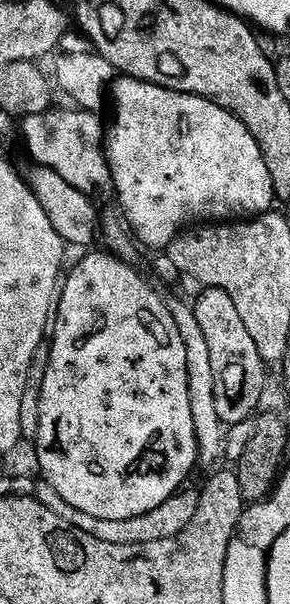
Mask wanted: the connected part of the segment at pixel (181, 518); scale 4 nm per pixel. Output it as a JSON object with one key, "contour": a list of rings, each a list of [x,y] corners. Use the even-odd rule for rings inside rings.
{"contour":[[[42,482],[39,485],[36,499],[48,506],[48,510],[56,514],[56,518],[64,518],[68,526],[84,530],[84,534],[92,534],[92,538],[100,538],[100,542],[112,542],[112,546],[140,546],[144,542],[164,542],[164,538],[176,538],[176,534],[180,534],[180,530],[184,530],[184,526],[192,522],[198,509],[199,493],[179,490],[172,498],[168,498],[168,502],[160,502],[156,510],[148,510],[148,514],[140,514],[136,518],[92,518],[92,514],[84,514],[76,510],[76,506],[68,506],[68,502],[64,502],[64,498],[60,498],[60,494],[56,494],[56,490],[52,490],[50,484]]]}

